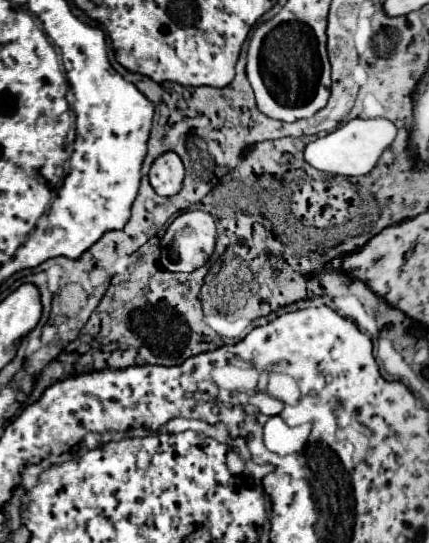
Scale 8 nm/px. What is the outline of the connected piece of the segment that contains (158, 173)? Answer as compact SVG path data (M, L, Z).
M173 152L159 156L149 170L149 182L159 196L177 194L181 190L183 176L185 176L185 170L183 170L181 158L177 158L177 154Z

